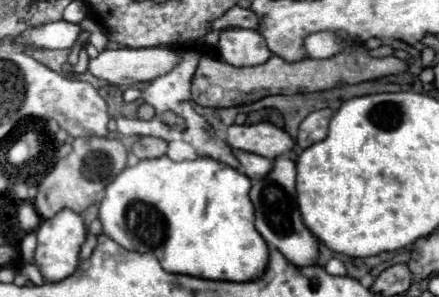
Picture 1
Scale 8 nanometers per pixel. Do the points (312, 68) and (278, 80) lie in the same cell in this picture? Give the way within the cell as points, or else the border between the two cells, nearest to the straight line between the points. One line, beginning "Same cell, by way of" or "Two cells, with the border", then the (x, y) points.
Same cell, by way of (280, 82)

